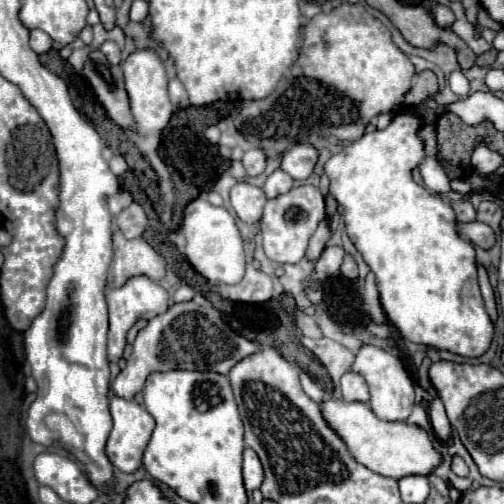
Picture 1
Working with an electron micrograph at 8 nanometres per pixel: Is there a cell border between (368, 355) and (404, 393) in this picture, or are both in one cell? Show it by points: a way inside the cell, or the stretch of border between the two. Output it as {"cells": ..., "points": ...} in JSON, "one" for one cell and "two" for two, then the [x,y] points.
{"cells":"one","points":[[394,365]]}

